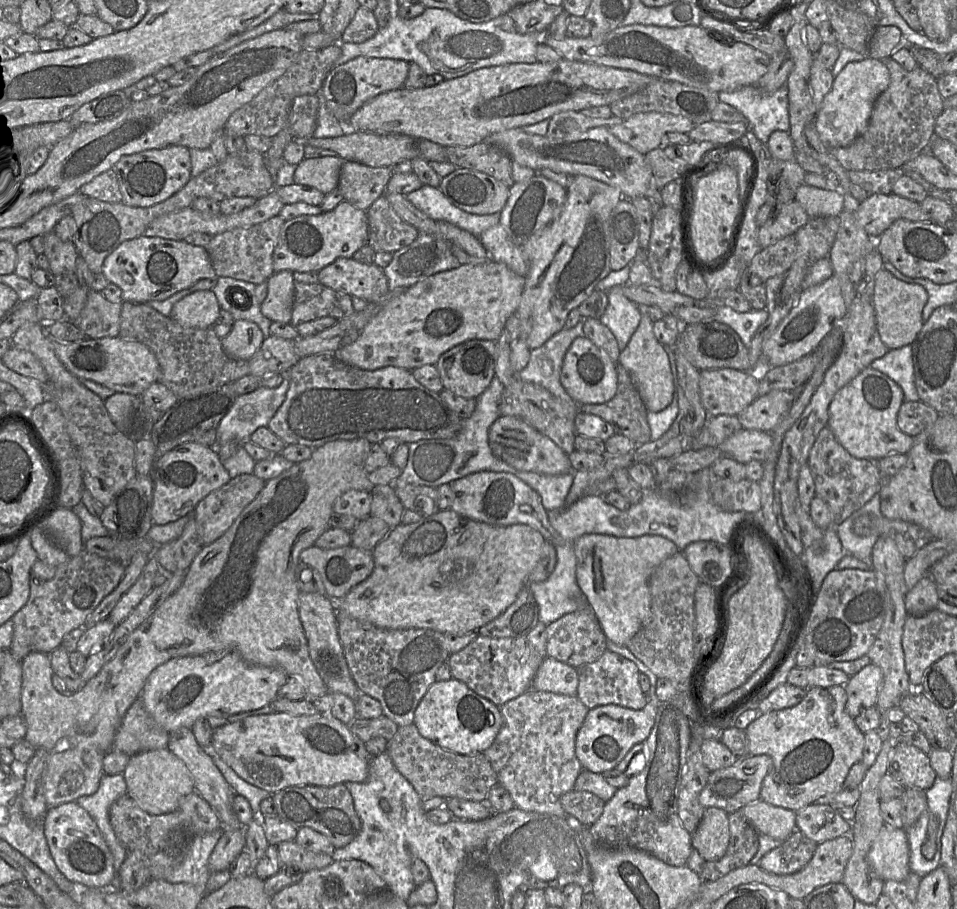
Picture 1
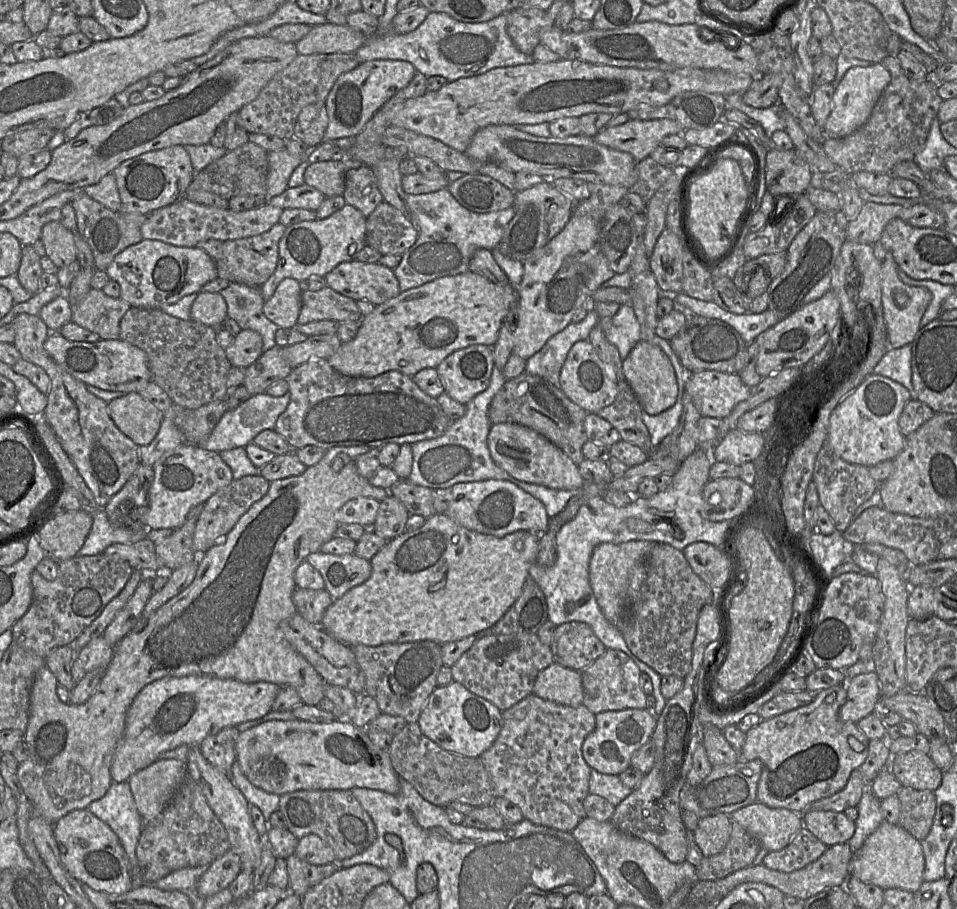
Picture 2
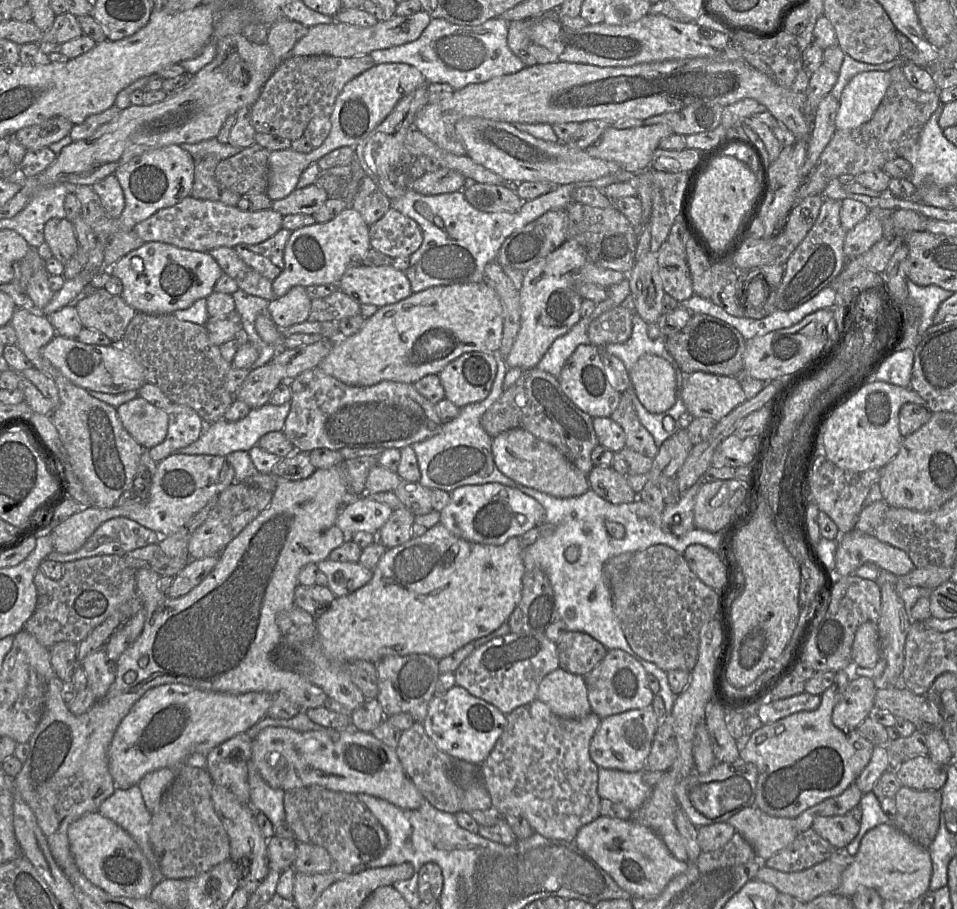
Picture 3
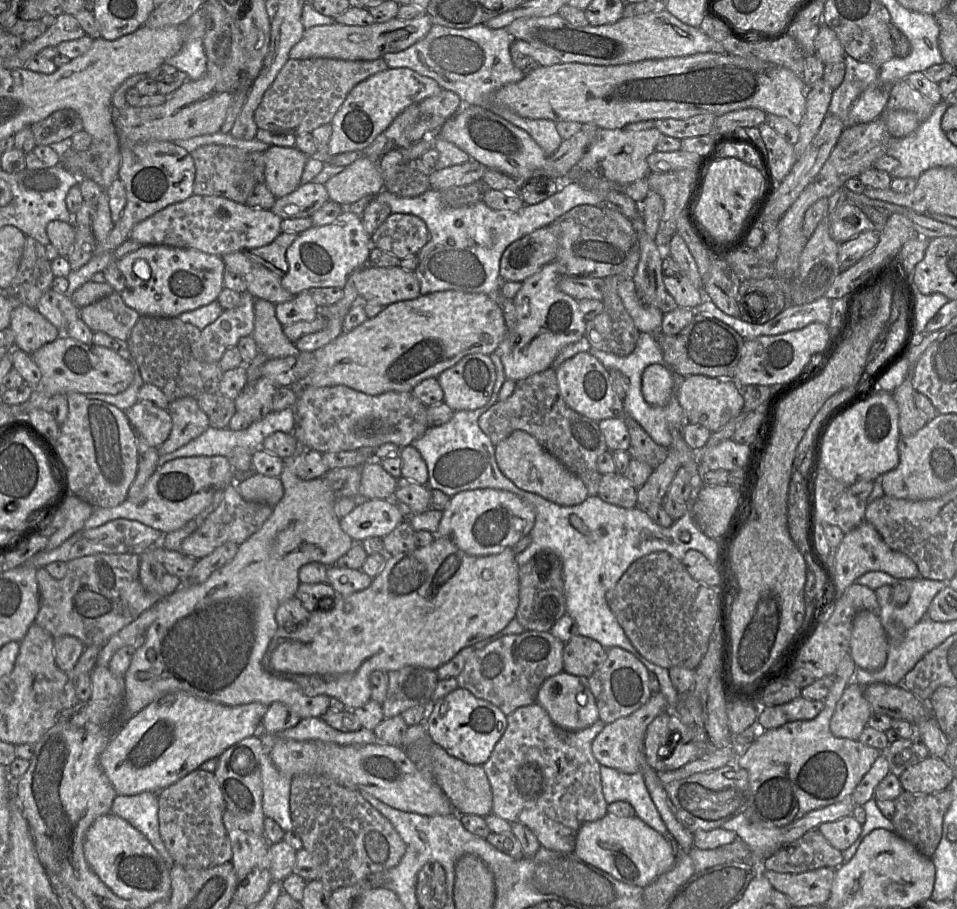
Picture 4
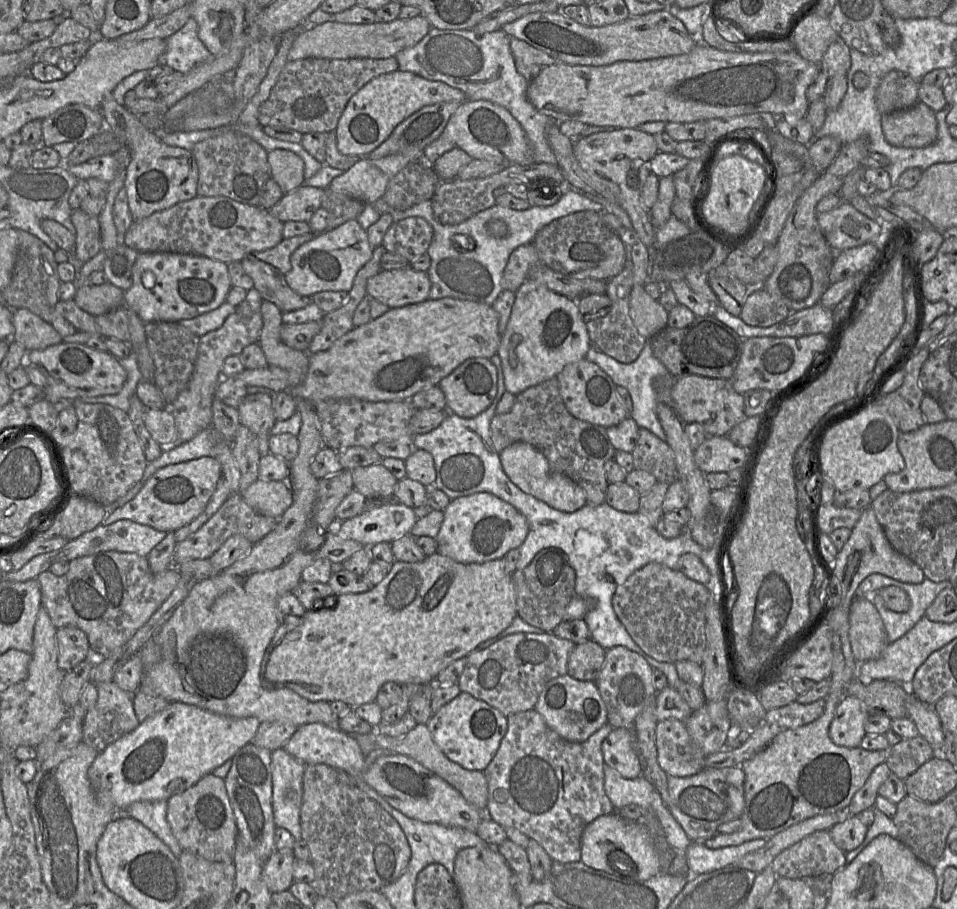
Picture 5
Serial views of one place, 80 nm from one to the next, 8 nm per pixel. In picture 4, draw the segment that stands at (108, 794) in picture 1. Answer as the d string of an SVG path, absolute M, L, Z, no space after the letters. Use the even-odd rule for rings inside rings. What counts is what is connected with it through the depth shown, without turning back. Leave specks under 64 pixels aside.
M141 792L135 795L116 795L110 813L116 815L141 832L169 866L173 860L159 833L158 793Z

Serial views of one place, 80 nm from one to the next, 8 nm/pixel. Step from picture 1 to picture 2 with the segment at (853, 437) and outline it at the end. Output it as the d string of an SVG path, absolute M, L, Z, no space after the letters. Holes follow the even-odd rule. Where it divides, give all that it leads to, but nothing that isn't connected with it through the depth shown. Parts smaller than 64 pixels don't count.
M870 374L832 411L826 444L842 460L872 467L893 460L905 447L898 420L905 404L914 400L910 392L890 378Z

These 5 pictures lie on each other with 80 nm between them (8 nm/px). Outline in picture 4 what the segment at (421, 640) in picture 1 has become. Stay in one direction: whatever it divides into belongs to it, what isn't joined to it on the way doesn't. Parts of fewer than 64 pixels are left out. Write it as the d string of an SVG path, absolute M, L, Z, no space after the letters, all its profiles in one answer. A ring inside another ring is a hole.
M405 666L387 672L388 690L381 704L385 719L401 715L414 706L430 706L438 677L436 670Z

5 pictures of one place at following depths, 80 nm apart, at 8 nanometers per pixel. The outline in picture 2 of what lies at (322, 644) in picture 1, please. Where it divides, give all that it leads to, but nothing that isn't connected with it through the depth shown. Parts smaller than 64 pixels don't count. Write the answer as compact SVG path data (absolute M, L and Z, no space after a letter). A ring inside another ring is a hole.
M297 587L293 593L293 602L297 612L306 621L322 629L323 615L334 600L326 589L311 590Z

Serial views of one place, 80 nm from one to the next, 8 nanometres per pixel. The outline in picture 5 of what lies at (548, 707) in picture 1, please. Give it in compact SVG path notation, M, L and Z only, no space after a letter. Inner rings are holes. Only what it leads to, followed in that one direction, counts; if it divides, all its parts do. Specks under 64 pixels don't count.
M535 709L510 715L505 736L489 765L484 769L488 783L487 814L502 827L513 827L537 841L553 861L581 860L581 836L587 824L599 816L615 811L604 791L603 753L601 745L614 729L605 724L583 742L571 742L553 731Z

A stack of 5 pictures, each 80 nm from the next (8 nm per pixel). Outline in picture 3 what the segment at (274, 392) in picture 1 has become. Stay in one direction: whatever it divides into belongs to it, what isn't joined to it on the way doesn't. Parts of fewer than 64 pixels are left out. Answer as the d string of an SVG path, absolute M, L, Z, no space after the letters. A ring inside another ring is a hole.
M269 402L260 408L251 409L247 416L241 420L229 422L224 418L220 419L215 423L206 425L206 428L196 441L178 449L175 453L226 456L235 451L248 452L252 447L257 446L259 439L266 433L283 430L290 407L291 402L286 402L282 405L273 405Z

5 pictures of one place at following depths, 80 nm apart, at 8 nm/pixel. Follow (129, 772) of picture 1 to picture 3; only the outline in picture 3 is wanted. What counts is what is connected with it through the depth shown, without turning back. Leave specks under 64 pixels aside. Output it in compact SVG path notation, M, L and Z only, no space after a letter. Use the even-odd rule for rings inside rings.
M160 768L147 773L137 784L147 809L154 813L163 793L175 780L178 769Z

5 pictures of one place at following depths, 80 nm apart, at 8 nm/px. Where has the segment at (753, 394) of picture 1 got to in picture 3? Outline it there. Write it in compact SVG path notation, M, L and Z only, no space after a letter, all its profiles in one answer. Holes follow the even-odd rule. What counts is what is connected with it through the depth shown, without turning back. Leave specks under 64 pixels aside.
M696 371L683 380L681 397L690 418L710 418L716 423L747 399L734 376Z

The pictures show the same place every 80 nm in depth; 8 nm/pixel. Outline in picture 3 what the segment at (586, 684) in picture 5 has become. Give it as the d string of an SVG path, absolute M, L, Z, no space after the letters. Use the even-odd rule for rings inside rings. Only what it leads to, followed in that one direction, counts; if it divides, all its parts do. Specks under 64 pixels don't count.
M557 668L540 682L537 699L564 718L581 718L591 713L584 676Z

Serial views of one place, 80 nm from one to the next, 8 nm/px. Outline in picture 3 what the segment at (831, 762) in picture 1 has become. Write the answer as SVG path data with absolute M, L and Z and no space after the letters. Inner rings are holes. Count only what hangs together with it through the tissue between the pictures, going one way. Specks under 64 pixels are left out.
M850 669L836 672L834 683L821 696L820 706L813 711L800 711L771 724L764 724L755 730L744 747L739 751L739 758L745 763L754 764L758 777L754 806L774 817L796 818L806 809L840 795L869 763L874 745L864 738L858 730L844 733L832 723L835 705L841 699L849 681Z

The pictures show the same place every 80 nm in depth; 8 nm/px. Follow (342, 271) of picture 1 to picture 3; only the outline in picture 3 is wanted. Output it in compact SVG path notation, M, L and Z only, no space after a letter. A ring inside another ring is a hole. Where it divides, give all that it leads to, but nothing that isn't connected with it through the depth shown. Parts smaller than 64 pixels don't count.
M392 266L349 267L341 277L338 288L361 304L382 307L409 297L413 292L403 271Z

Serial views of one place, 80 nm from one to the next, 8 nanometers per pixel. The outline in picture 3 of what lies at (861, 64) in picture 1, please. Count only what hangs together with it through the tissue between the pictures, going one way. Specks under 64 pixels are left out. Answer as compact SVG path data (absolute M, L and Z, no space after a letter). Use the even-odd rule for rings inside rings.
M868 71L854 76L838 100L836 129L857 128L871 120L889 85L890 73L888 71Z

